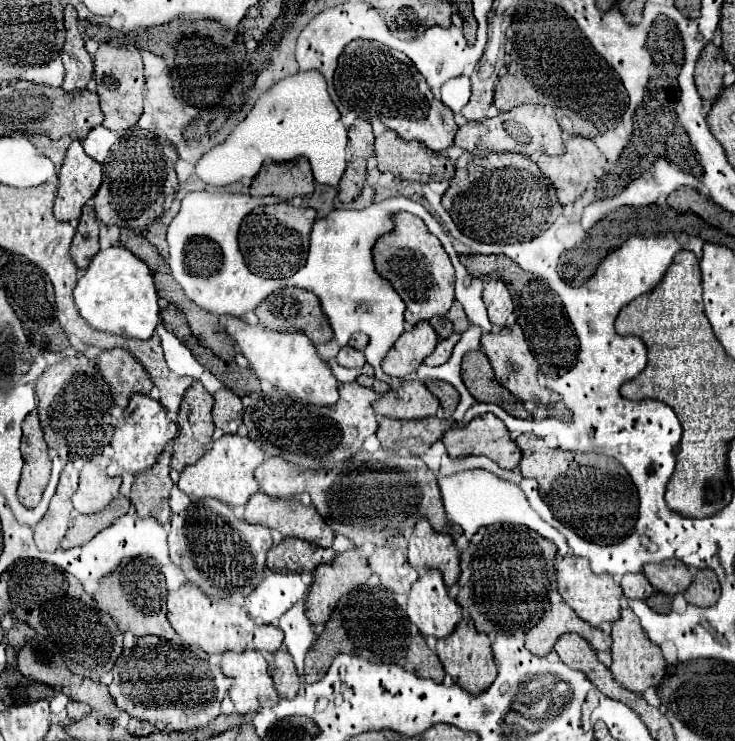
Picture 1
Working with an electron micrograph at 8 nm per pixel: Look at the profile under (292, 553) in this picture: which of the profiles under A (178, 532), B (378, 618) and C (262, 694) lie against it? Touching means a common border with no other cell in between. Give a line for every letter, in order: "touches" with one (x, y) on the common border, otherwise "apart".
A: touches (265, 556)
B: apart
C: apart

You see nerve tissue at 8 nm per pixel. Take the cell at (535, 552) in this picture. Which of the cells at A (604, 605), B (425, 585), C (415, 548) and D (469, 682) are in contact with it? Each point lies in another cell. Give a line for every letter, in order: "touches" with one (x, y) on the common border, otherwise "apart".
A: touches (556, 573)
B: touches (459, 606)
C: touches (459, 567)
D: touches (476, 627)

